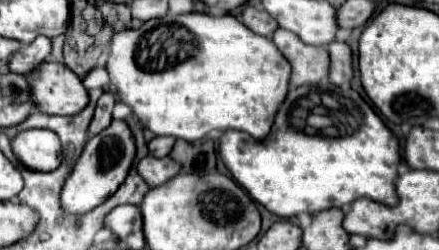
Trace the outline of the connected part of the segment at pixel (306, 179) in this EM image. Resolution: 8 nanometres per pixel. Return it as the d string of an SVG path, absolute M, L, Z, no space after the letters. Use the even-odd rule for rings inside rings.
M322 80L314 86L302 86L288 92L288 98L280 106L276 114L276 122L272 132L266 140L254 140L246 132L226 130L220 138L220 156L226 168L232 172L236 182L248 190L248 194L268 208L270 212L278 214L280 218L292 218L300 212L316 214L328 208L342 208L352 204L358 198L370 198L374 202L396 206L396 178L398 178L398 164L400 164L400 140L386 128L386 124L378 118L378 114L370 108L366 100L360 98L358 92L350 88L338 88L328 80ZM314 116L322 116L322 124L310 124Z

